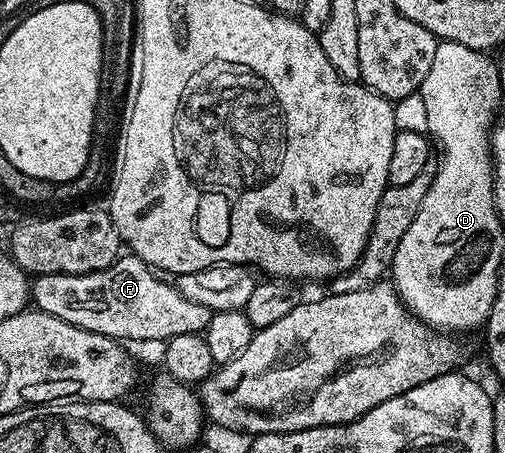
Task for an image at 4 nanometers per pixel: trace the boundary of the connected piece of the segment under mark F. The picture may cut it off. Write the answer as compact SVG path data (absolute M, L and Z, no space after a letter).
M125 254L98 272L37 276L31 284L31 300L38 312L63 318L71 326L110 336L118 342L129 339L164 342L179 338L179 334L204 333L212 320L212 310L191 302L191 298L183 298L177 287L165 280L168 279L159 278L138 256Z

